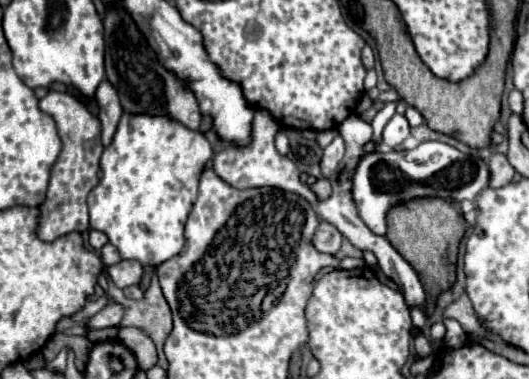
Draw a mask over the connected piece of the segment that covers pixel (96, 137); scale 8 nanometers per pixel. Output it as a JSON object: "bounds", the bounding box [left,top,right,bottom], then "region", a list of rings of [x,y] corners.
{"bounds":[39,92,103,242],"region":[[[49,92],[43,100],[39,100],[39,108],[53,116],[63,142],[63,150],[51,172],[47,200],[41,204],[39,238],[45,242],[53,242],[63,234],[75,230],[85,232],[89,228],[87,196],[99,184],[99,158],[103,152],[101,122],[87,110],[87,106],[79,98],[65,92]]]}

